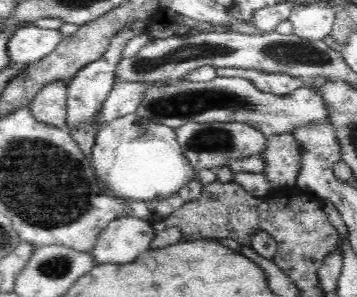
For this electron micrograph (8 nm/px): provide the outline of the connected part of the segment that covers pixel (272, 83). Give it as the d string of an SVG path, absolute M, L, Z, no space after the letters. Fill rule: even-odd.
M218 68L217 75L219 77L242 77L248 79L258 91L262 93L271 93L277 97L286 97L298 88L302 88L302 79L280 73L266 73L256 71L256 69L240 69L240 68Z

